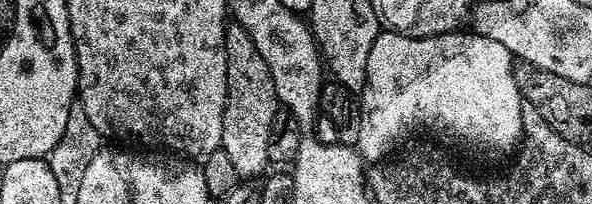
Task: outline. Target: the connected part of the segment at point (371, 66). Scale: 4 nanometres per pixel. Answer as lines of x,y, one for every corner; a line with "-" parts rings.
472,30
444,32
438,36
407,36
404,32
382,31
367,57
365,88
359,93
361,125
355,151
366,165
384,161
389,151
412,132
434,132
450,136
481,152
509,152
520,145
522,98
515,82
515,58
495,38
483,38

